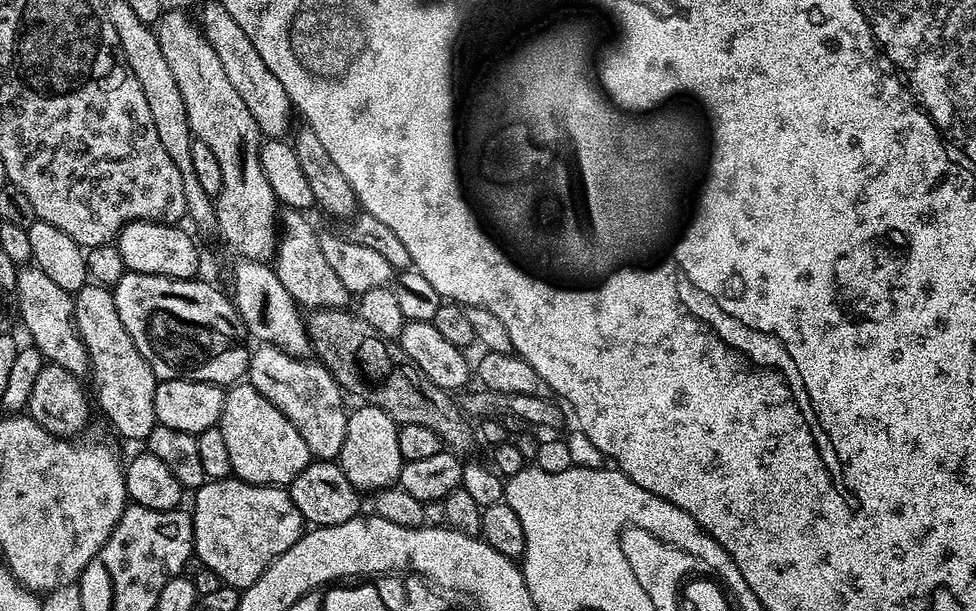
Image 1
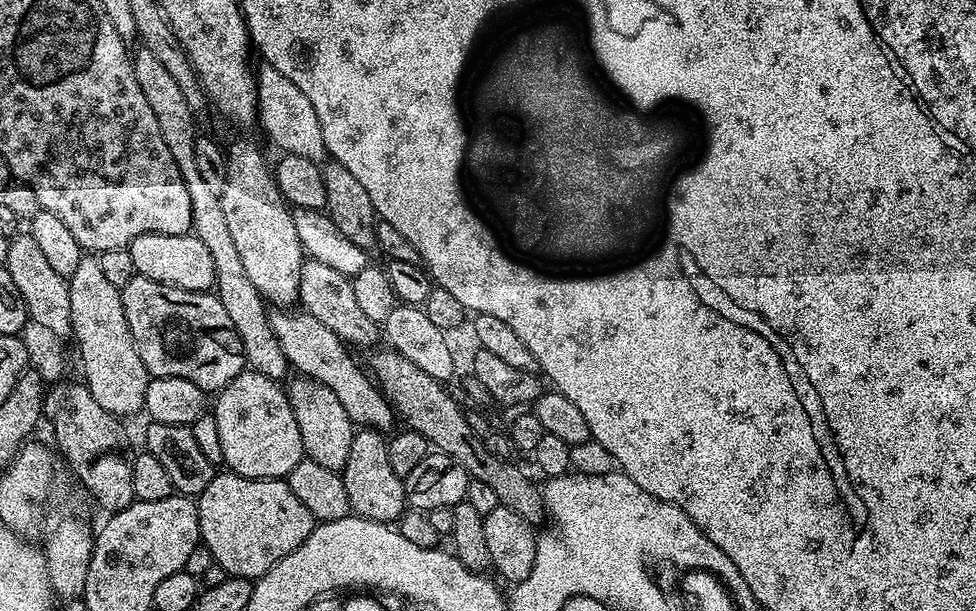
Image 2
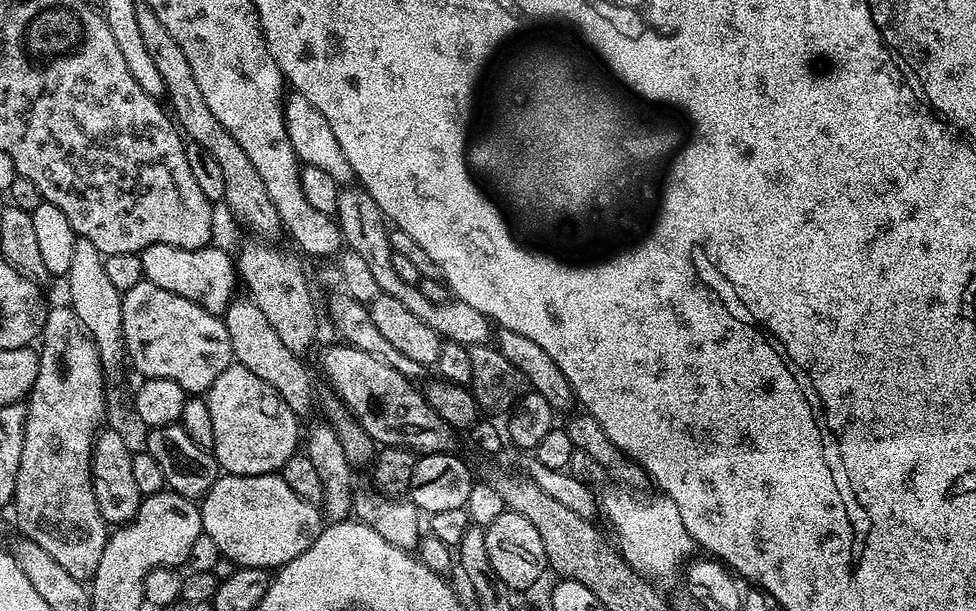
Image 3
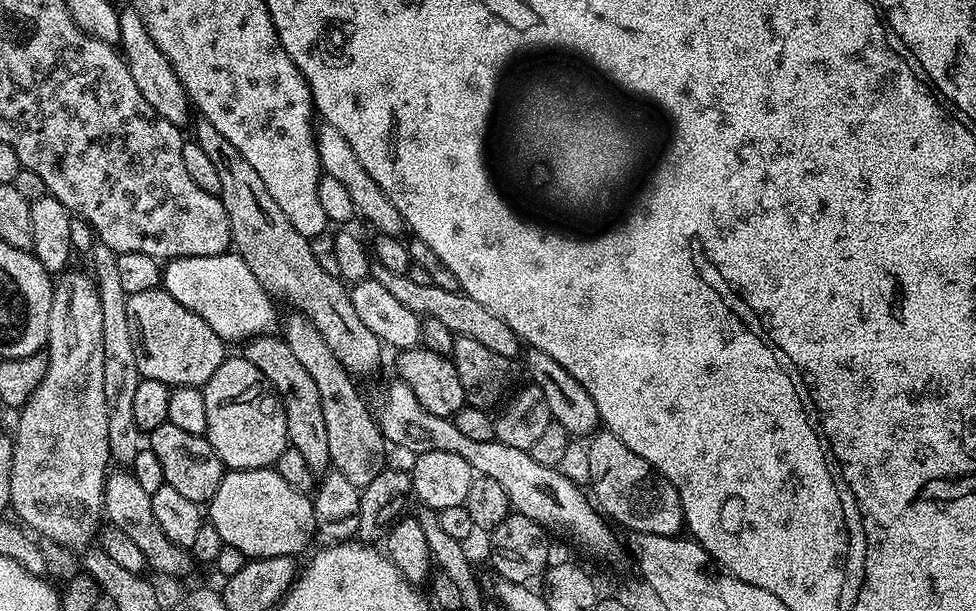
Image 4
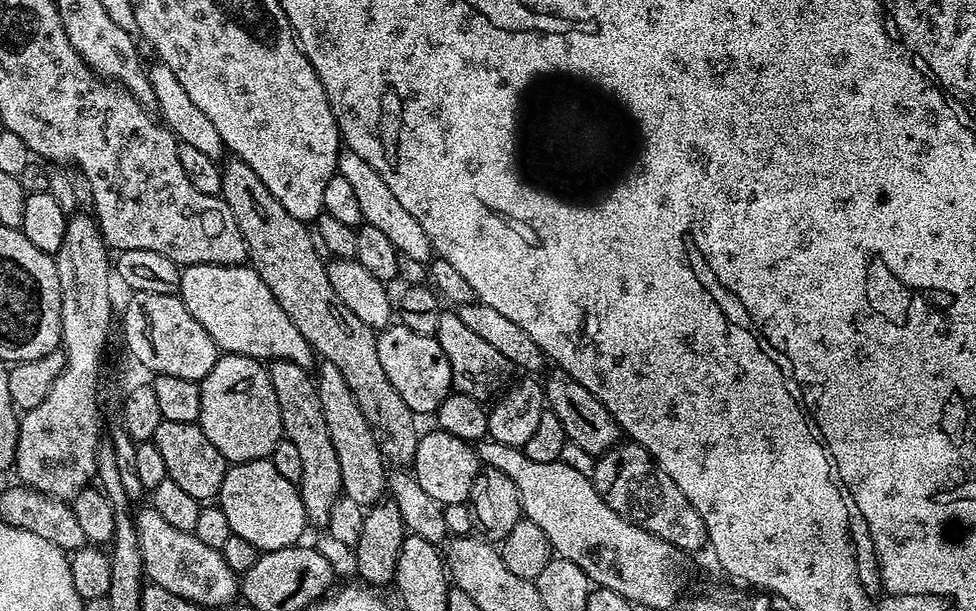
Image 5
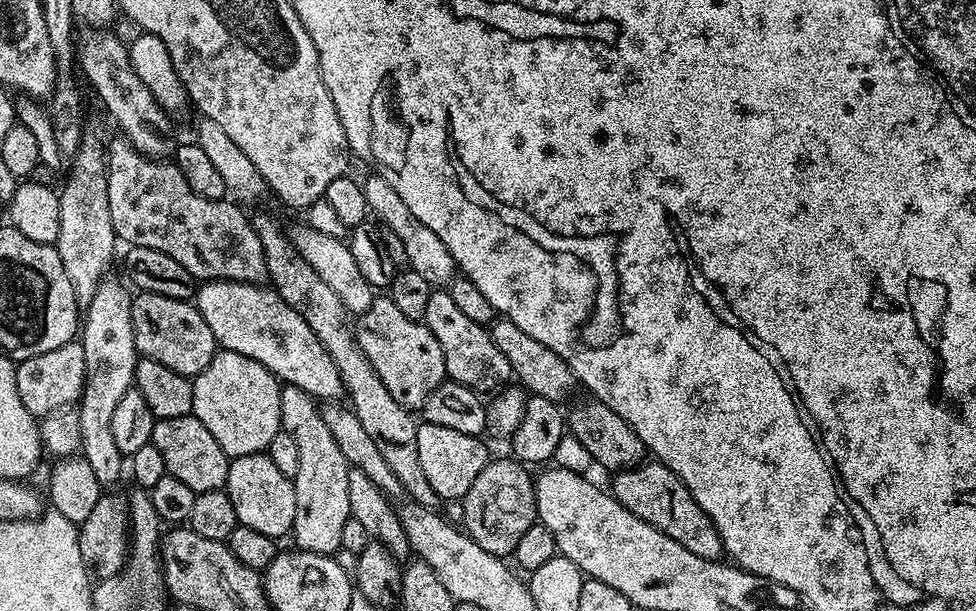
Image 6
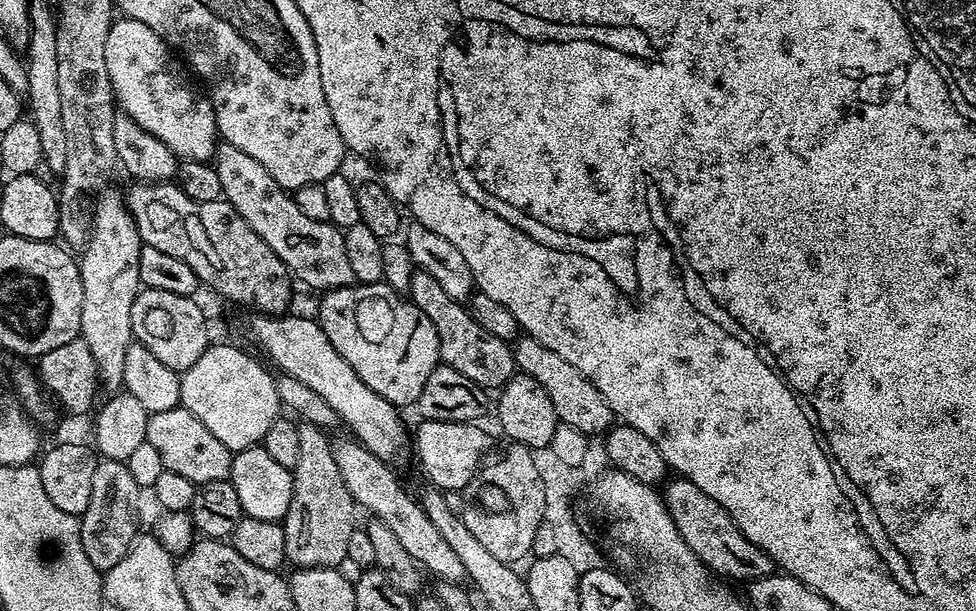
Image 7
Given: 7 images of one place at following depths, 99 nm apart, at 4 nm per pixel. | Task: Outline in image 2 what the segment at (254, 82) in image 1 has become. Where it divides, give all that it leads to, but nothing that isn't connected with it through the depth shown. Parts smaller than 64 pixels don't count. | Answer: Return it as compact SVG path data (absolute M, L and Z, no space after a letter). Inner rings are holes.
M261 63L256 72L256 110L259 127L264 127L269 138L281 148L281 153L298 154L298 158L317 162L325 159L322 126L318 123L318 114L314 114L314 106L310 106L310 98L306 98L286 74L278 74L274 66L266 63Z

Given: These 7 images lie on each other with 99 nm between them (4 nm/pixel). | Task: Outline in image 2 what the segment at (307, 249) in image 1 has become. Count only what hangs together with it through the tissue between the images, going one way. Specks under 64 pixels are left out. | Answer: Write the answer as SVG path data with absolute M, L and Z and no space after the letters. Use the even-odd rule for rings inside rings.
M307 259L303 264L302 276L299 278L299 303L306 312L329 327L345 344L354 348L355 346L372 348L376 346L374 344L377 340L379 343L379 325L361 311L355 299L351 279L340 274L338 270L333 270L317 260Z

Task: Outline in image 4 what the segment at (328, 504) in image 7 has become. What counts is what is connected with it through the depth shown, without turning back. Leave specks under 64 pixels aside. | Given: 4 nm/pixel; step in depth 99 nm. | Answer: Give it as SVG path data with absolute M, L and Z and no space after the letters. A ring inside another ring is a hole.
M276 334L266 336L253 336L251 340L243 345L242 355L264 375L265 380L272 385L277 396L280 397L280 405L286 414L286 430L288 431L288 443L291 447L297 448L304 455L306 462L310 465L310 470L317 474L323 474L330 468L330 446L326 442L326 422L322 415L322 401L318 395L318 385L314 378L310 378L310 373L298 362L298 358L291 352L290 346Z

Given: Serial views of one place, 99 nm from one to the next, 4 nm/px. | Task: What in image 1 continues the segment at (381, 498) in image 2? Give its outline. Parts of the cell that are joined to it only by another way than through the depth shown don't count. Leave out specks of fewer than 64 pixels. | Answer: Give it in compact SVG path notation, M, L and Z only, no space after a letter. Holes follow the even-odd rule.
M367 402L359 405L361 408L352 408L348 413L346 422L346 442L342 442L342 450L338 457L338 463L342 474L350 478L350 486L354 486L357 492L361 494L372 494L382 488L393 487L400 479L400 472L405 466L402 458L402 450L398 450L399 427L386 414L382 408L376 408Z

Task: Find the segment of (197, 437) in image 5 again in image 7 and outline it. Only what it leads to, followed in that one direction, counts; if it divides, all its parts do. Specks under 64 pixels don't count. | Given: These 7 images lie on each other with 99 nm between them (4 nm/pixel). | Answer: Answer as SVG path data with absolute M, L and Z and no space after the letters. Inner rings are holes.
M183 406L151 413L146 422L144 442L154 446L154 450L162 457L164 471L190 478L190 482L197 486L231 477L234 453L222 446L222 442L218 442L218 438L214 438L214 434L210 434L210 430L206 430L206 426L202 426L202 422L198 422L198 418L194 418L194 414L190 414L190 410Z

